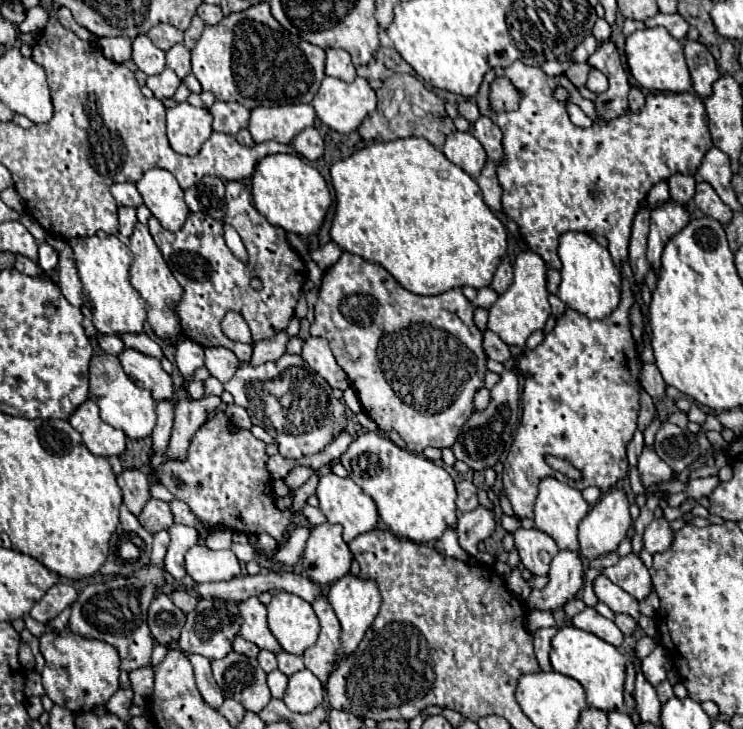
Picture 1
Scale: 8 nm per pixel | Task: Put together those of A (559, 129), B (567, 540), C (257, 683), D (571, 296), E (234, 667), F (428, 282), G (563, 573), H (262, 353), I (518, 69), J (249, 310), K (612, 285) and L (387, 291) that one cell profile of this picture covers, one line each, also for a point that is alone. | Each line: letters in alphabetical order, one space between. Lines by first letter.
A I
B
C E
D K
F
G
H
J
L

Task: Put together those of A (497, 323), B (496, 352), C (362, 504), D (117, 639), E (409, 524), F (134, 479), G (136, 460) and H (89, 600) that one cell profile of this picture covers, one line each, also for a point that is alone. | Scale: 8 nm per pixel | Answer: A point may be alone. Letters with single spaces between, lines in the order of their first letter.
A
B
C
D H
E
F
G

